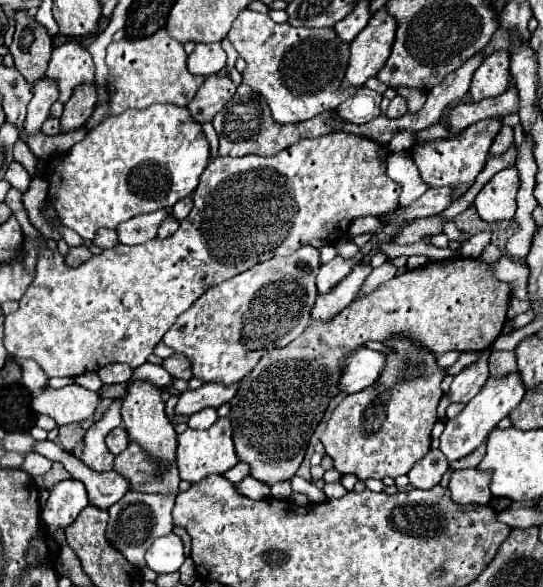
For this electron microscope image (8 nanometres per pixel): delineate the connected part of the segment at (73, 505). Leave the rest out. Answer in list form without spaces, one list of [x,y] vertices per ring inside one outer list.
[[[62,480],[52,486],[50,490],[50,500],[42,508],[42,524],[46,532],[42,536],[50,536],[56,528],[66,528],[68,524],[74,522],[78,512],[88,504],[88,494],[86,488],[80,480]]]

